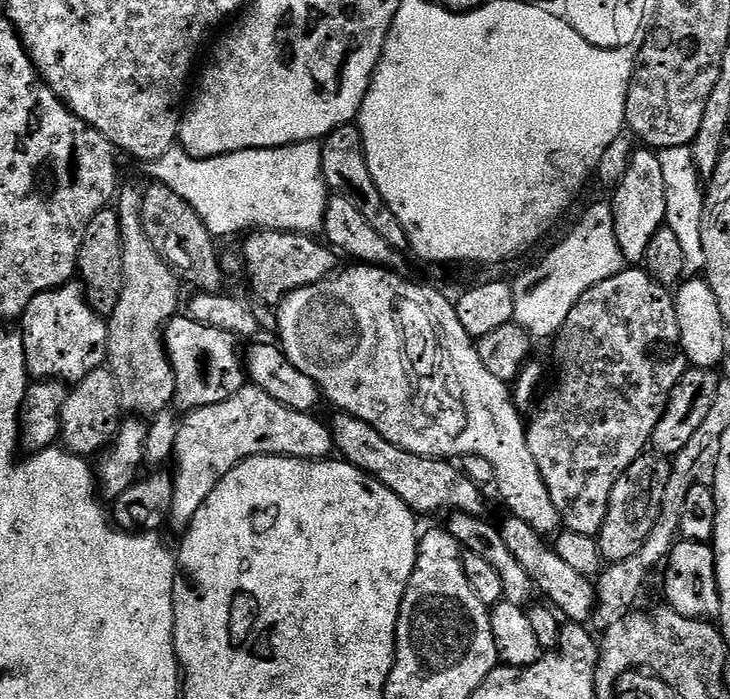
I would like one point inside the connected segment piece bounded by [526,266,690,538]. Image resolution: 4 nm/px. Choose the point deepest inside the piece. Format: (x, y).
(618, 357)

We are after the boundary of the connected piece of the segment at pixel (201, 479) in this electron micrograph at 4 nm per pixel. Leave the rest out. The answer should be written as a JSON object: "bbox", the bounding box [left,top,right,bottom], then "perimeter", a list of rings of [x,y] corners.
{"bbox":[170,386,333,529],"perimeter":[[[246,386],[234,394],[234,398],[226,398],[226,402],[218,402],[218,406],[206,406],[197,412],[189,412],[183,417],[174,453],[174,496],[170,519],[171,527],[187,529],[188,523],[198,514],[202,502],[210,498],[214,486],[234,470],[243,460],[255,456],[293,456],[296,460],[327,460],[333,455],[332,430],[327,423],[315,420],[315,415],[298,410],[290,410],[282,406],[282,402],[274,402],[270,394],[260,388]]]}

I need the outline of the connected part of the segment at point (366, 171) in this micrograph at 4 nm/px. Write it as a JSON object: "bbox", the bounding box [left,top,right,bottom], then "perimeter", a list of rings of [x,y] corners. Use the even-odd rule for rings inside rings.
{"bbox":[320,123,408,249],"perimeter":[[[355,123],[343,124],[341,128],[336,128],[331,134],[324,137],[320,149],[322,150],[324,183],[328,185],[329,189],[335,195],[350,198],[350,202],[354,202],[354,206],[358,206],[362,218],[366,218],[366,222],[370,226],[374,226],[374,231],[382,234],[382,238],[386,238],[386,242],[391,248],[407,249],[408,239],[406,230],[402,230],[402,222],[398,222],[398,218],[394,218],[394,210],[390,210],[390,206],[386,206],[382,194],[378,194],[378,186],[374,186],[374,178],[370,174],[370,166],[366,162],[359,127]]]}

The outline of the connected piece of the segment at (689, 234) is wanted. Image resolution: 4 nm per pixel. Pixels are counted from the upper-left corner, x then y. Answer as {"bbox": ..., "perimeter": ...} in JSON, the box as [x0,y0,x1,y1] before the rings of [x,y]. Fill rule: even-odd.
{"bbox":[658,146,706,278],"perimeter":[[[689,146],[661,148],[658,152],[662,162],[662,178],[666,182],[666,218],[665,225],[674,230],[678,242],[682,245],[682,254],[686,254],[685,273],[696,278],[706,266],[706,250],[702,250],[702,210],[704,209],[705,185],[699,170],[696,169],[694,154]]]}

